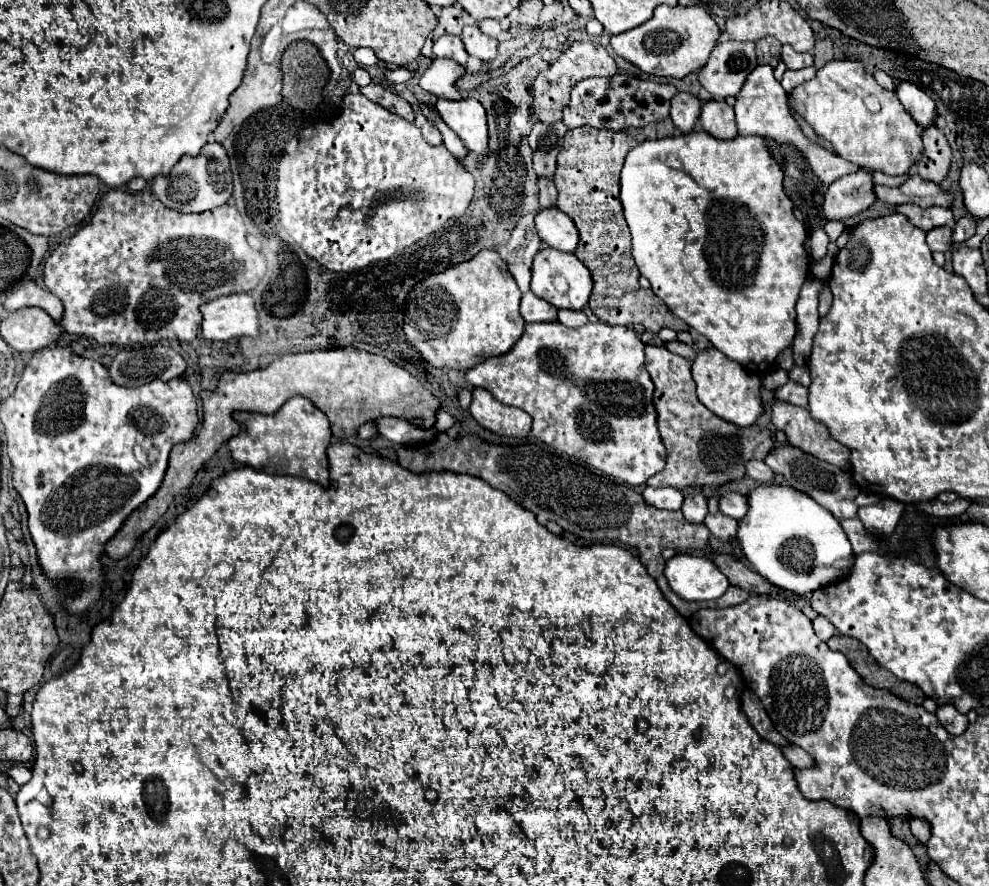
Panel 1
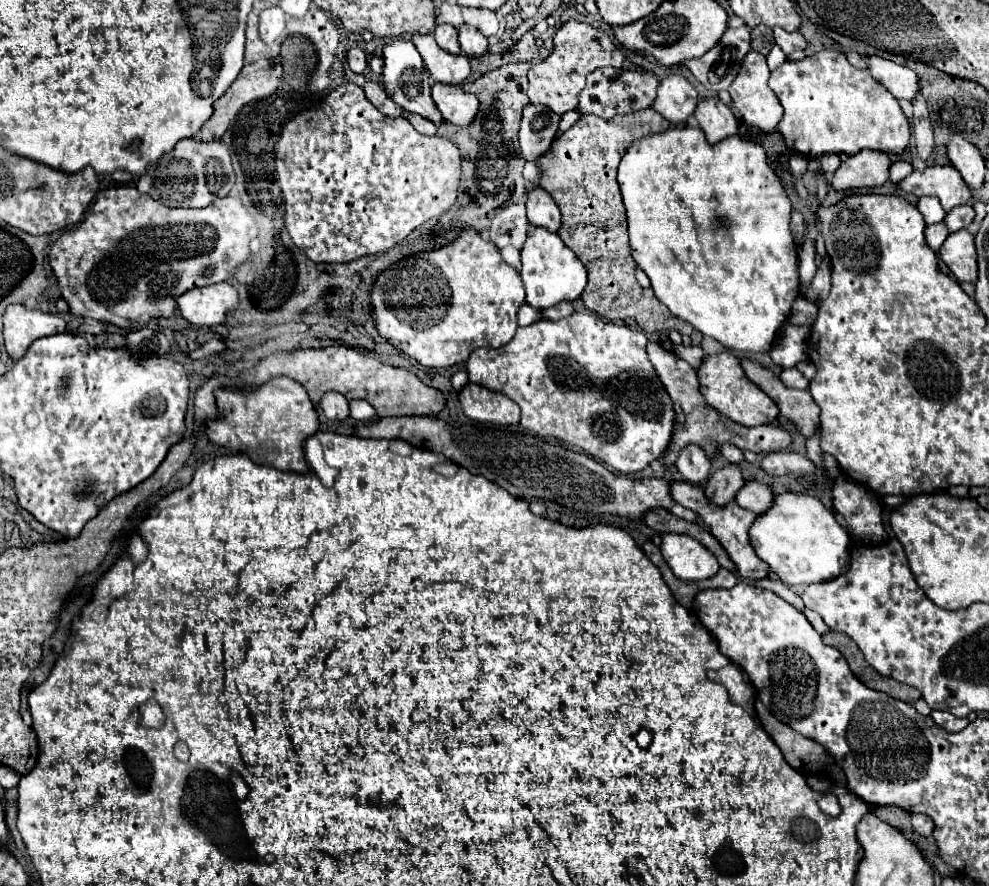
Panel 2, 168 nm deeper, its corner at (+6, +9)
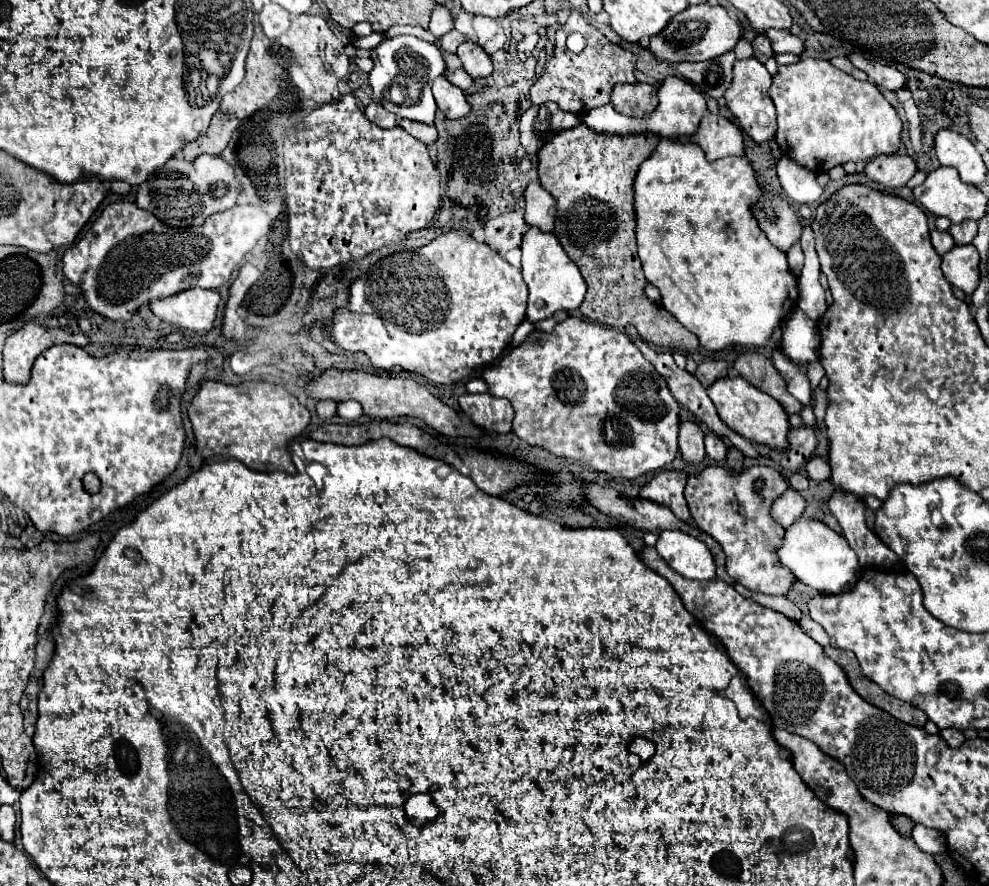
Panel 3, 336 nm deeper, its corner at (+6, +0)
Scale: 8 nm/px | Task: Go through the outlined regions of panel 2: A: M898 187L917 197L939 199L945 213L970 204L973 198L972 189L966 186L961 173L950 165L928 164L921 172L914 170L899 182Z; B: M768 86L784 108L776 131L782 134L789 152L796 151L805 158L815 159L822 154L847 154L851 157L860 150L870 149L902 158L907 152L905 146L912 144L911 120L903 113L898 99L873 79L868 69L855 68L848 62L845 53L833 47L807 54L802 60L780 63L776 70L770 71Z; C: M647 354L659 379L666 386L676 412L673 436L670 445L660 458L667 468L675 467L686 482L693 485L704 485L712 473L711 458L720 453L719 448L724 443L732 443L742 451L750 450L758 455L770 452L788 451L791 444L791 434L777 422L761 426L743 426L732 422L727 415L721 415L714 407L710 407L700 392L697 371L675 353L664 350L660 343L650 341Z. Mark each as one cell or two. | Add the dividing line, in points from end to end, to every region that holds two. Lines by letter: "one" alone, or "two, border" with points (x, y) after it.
A: one
B: one
C: two, border (710, 458), (700, 445), (696, 442), (689, 442), (678, 452), (674, 466)

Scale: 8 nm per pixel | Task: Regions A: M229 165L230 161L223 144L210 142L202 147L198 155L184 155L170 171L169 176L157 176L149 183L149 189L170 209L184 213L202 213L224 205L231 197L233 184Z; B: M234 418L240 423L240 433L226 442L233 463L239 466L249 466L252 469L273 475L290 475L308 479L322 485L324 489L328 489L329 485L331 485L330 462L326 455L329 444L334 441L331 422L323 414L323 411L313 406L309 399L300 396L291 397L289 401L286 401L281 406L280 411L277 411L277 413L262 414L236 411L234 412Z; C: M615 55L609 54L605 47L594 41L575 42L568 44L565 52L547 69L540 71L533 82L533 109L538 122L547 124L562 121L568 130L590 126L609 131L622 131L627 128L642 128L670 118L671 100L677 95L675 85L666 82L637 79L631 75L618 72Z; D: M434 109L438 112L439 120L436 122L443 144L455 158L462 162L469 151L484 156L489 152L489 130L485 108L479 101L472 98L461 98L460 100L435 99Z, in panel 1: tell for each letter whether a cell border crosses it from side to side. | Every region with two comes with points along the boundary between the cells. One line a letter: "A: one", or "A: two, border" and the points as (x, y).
A: one
B: one
C: two, border (618, 72), (610, 76), (582, 78), (570, 90), (568, 103), (561, 110), (562, 120)
D: two, border (439, 119), (460, 139), (468, 151)

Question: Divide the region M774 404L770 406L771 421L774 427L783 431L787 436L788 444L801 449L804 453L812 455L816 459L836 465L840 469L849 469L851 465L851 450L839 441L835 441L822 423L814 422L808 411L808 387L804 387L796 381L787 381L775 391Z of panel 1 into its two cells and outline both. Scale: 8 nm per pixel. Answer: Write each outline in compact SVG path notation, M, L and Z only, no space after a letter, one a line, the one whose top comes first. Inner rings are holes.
M787 381L775 391L776 402L785 402L790 405L808 408L808 387L796 381Z
M774 402L770 406L771 421L774 427L780 431L783 431L787 436L788 444L792 447L797 447L801 449L804 453L812 455L816 459L831 463L831 465L836 465L840 469L849 469L851 465L851 450L839 441L835 441L831 434L828 433L826 427L822 426L822 423L814 422L811 418L808 408L802 408L790 405L785 402Z

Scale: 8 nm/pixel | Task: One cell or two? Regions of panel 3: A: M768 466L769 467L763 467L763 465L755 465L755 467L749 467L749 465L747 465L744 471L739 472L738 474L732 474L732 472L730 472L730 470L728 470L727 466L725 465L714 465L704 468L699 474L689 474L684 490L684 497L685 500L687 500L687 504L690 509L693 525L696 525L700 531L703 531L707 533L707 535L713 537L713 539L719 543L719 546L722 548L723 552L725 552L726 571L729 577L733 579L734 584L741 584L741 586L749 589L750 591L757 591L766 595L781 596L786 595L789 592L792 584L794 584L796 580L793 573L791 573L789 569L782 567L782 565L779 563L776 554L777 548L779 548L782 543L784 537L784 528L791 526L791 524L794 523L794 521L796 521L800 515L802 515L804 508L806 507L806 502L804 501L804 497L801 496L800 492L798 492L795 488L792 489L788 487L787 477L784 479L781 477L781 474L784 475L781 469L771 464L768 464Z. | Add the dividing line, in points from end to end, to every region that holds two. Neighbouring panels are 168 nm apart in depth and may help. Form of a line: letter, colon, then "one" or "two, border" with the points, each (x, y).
A: two, border (788, 488), (769, 506), (769, 515), (783, 528)

